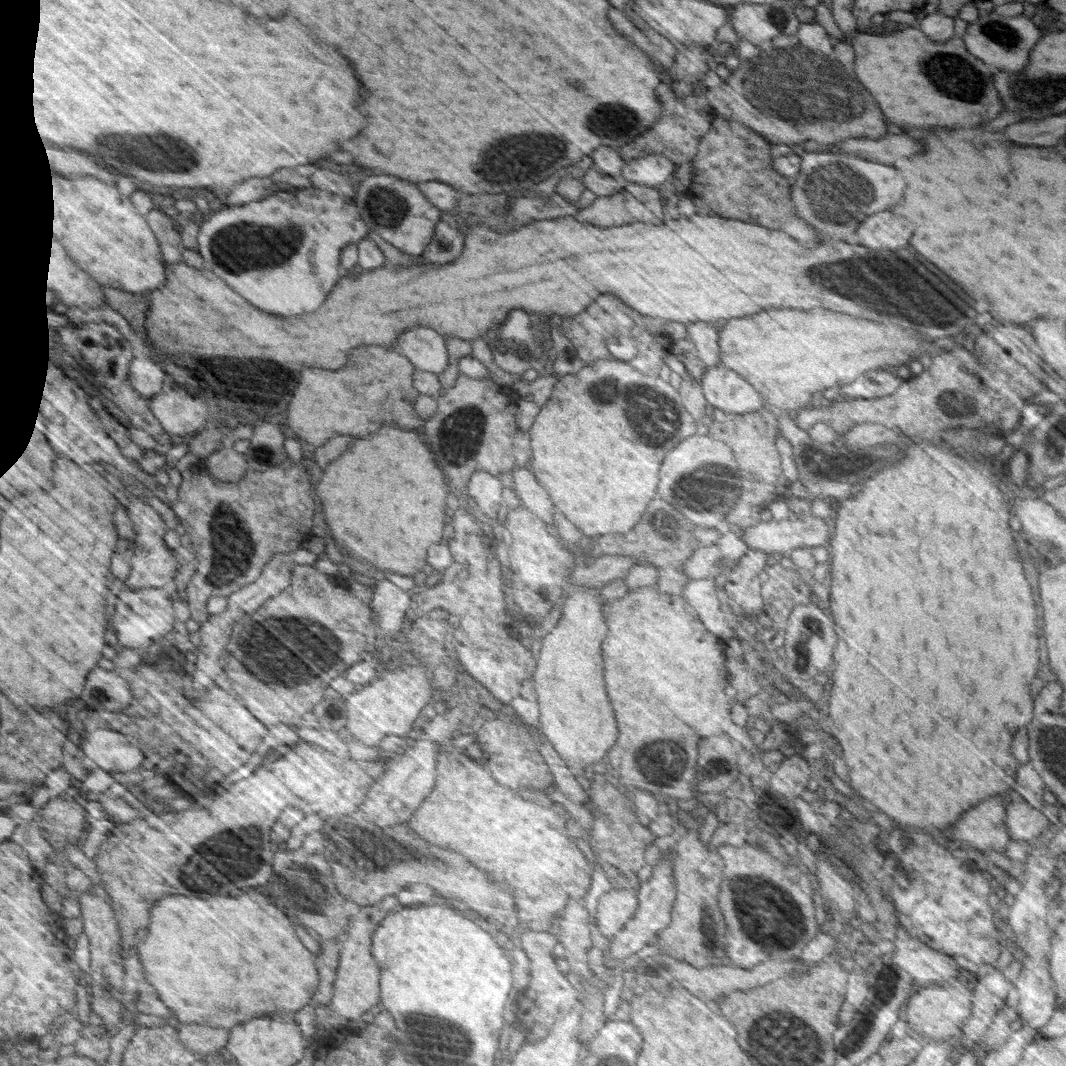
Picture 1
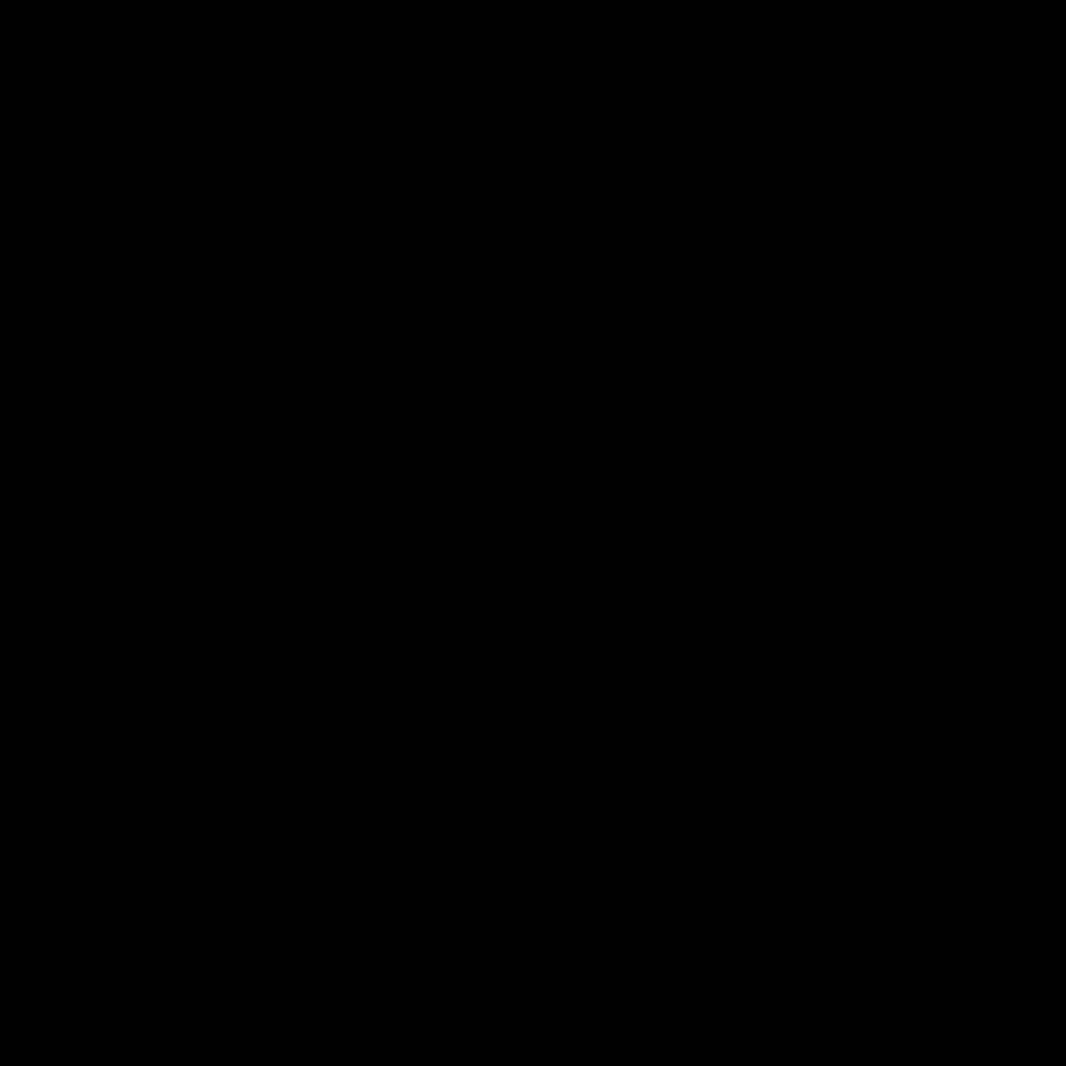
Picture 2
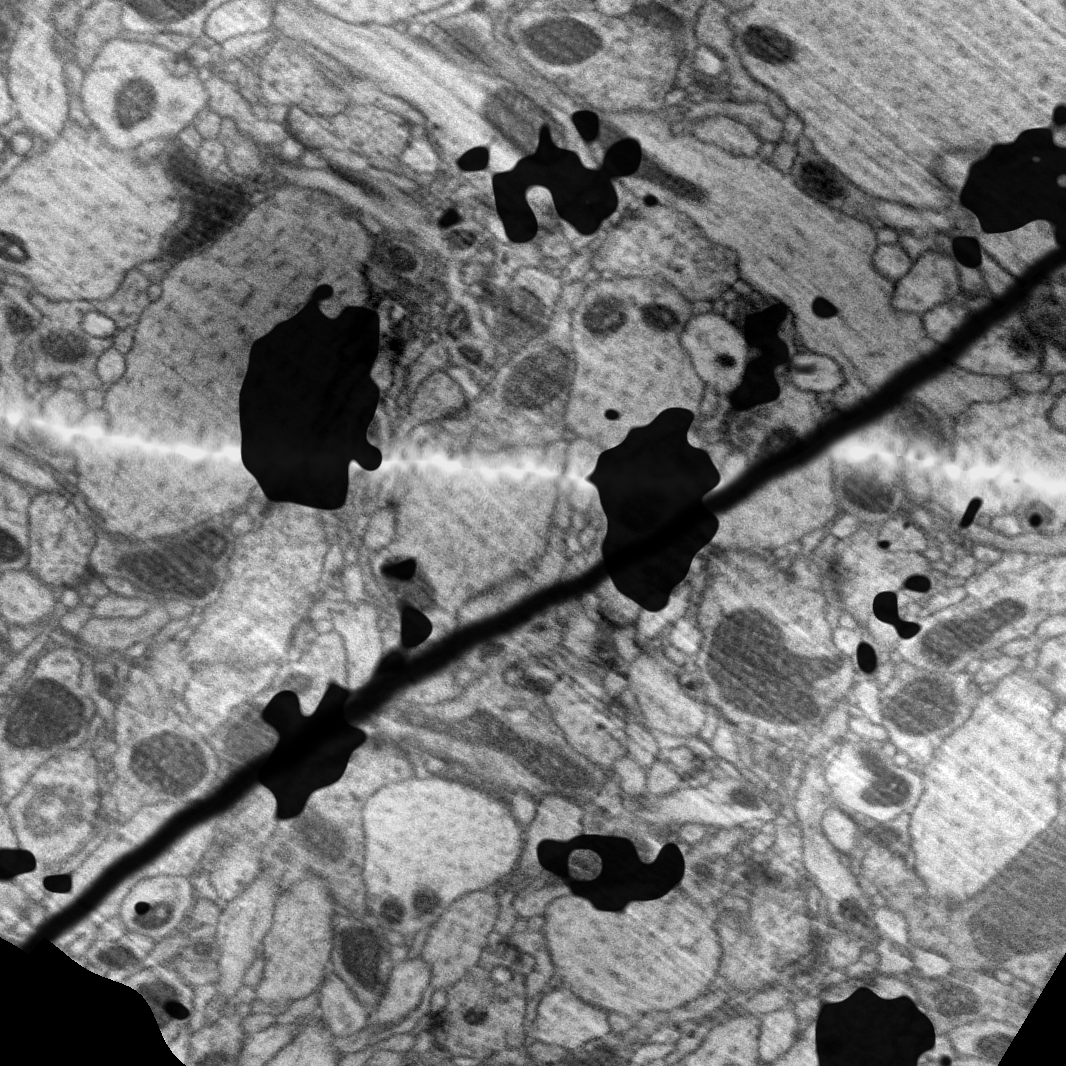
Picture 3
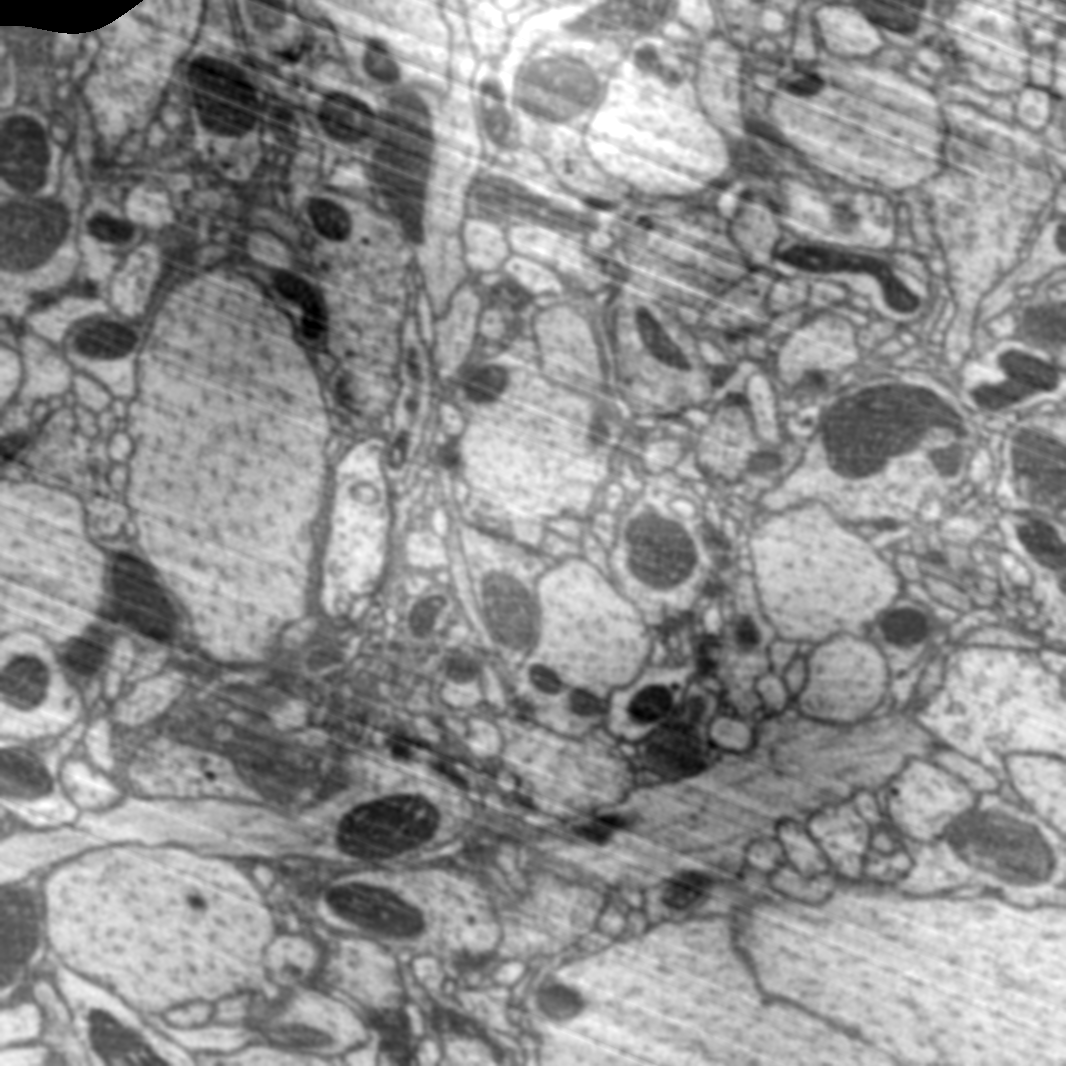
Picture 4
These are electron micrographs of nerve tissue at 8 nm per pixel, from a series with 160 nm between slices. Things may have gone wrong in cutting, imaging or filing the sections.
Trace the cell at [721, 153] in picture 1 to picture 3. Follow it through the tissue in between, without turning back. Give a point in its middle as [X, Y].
[611, 64]

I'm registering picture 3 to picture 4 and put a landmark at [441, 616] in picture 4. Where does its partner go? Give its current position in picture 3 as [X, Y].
[480, 336]

